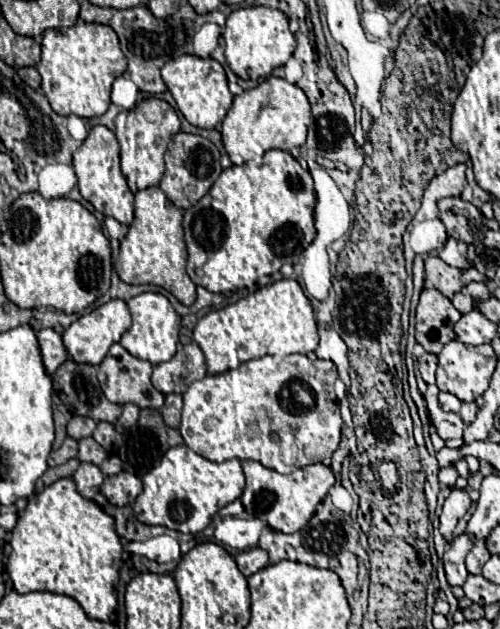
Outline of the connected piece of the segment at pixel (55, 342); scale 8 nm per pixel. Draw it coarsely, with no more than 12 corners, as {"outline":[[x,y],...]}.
{"outline":[[52,328],[38,332],[44,366],[54,374],[68,358],[62,336]]}

